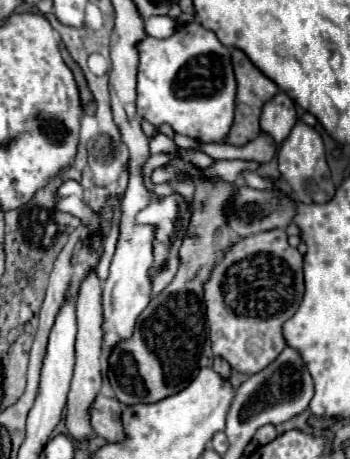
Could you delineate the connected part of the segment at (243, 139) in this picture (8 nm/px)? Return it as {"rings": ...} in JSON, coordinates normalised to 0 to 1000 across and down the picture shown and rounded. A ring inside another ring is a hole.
{"rings":[[[663,111],[663,142],[680,176],[674,207],[674,259],[646,298],[657,316],[703,316],[726,307],[743,290],[743,246],[766,216],[794,203],[783,176],[771,176],[743,150],[720,142],[720,133],[691,111]]]}

